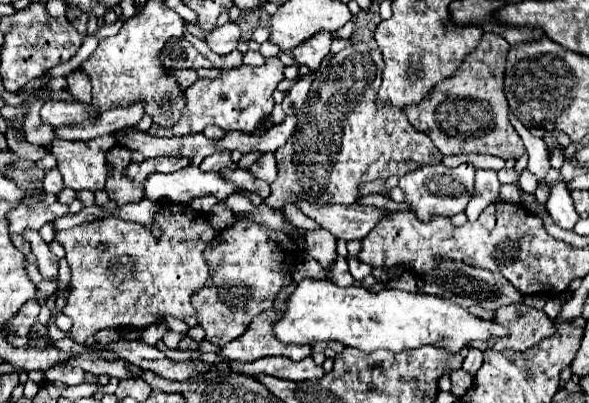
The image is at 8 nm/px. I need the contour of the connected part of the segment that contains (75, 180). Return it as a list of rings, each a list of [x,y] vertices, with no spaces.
[[[118,134],[93,138],[87,142],[53,140],[51,148],[57,156],[57,168],[65,186],[73,190],[101,190],[105,188],[105,154],[117,143]]]

